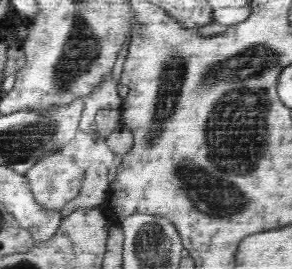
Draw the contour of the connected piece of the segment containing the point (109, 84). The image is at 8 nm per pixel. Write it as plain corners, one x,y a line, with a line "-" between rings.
111,70
101,76
101,80
89,90
89,94
84,98
84,106
80,118
79,128
89,134
89,128
95,120
95,115
99,110
111,109
120,110
123,100
119,96
119,82
115,80
115,73

